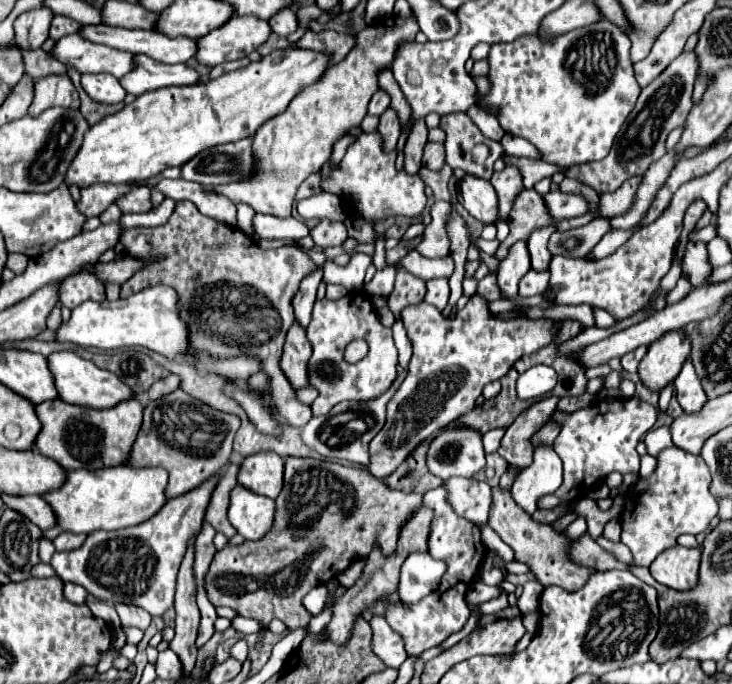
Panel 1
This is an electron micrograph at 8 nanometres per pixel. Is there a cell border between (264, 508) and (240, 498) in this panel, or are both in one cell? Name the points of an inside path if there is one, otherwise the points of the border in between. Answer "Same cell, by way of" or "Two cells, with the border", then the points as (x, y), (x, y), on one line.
Same cell, by way of (251, 505)

